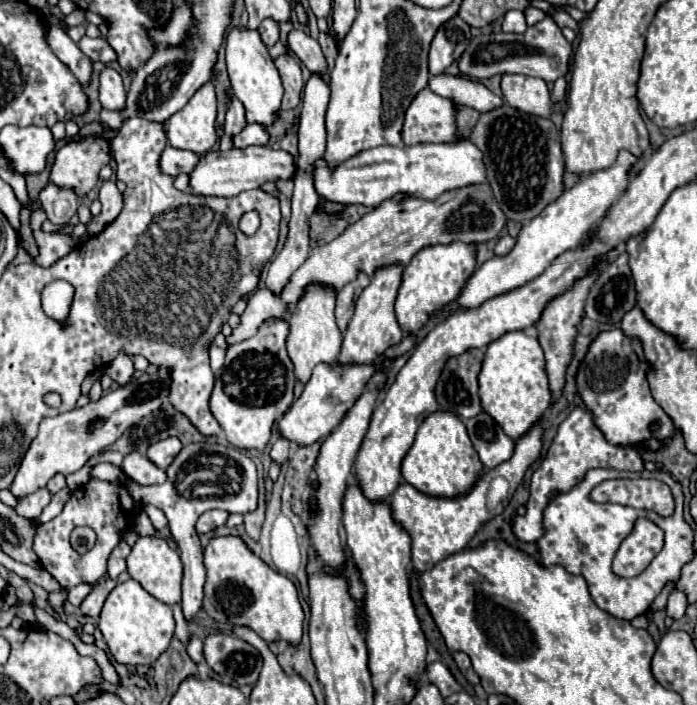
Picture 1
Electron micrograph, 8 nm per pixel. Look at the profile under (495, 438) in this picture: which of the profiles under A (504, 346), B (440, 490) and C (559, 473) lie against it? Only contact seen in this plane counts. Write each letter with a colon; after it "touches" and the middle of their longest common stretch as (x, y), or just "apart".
A: touches (498, 425)
B: touches (472, 444)
C: apart

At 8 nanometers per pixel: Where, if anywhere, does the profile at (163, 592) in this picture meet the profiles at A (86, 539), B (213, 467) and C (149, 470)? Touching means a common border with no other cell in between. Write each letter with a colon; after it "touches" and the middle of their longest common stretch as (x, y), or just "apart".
A: apart
B: touches (182, 571)
C: apart

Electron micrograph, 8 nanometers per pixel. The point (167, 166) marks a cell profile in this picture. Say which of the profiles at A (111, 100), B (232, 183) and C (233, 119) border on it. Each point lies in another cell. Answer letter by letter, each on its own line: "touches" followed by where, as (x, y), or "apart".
A: apart
B: touches (195, 164)
C: apart

